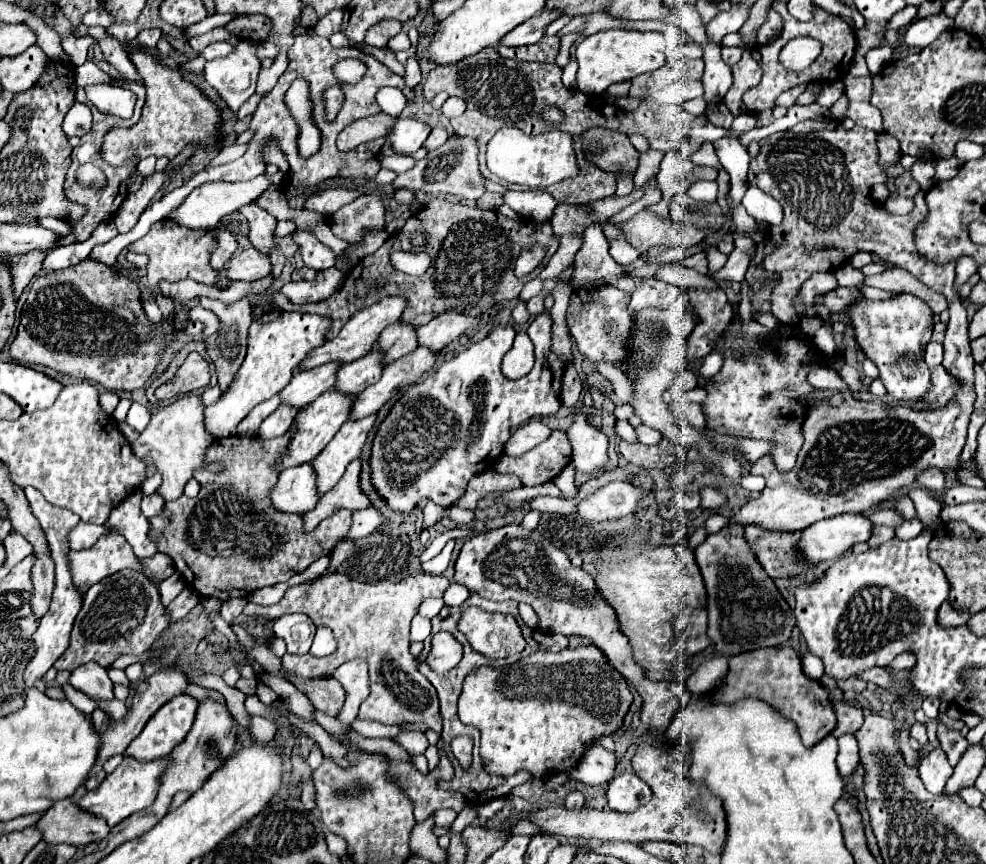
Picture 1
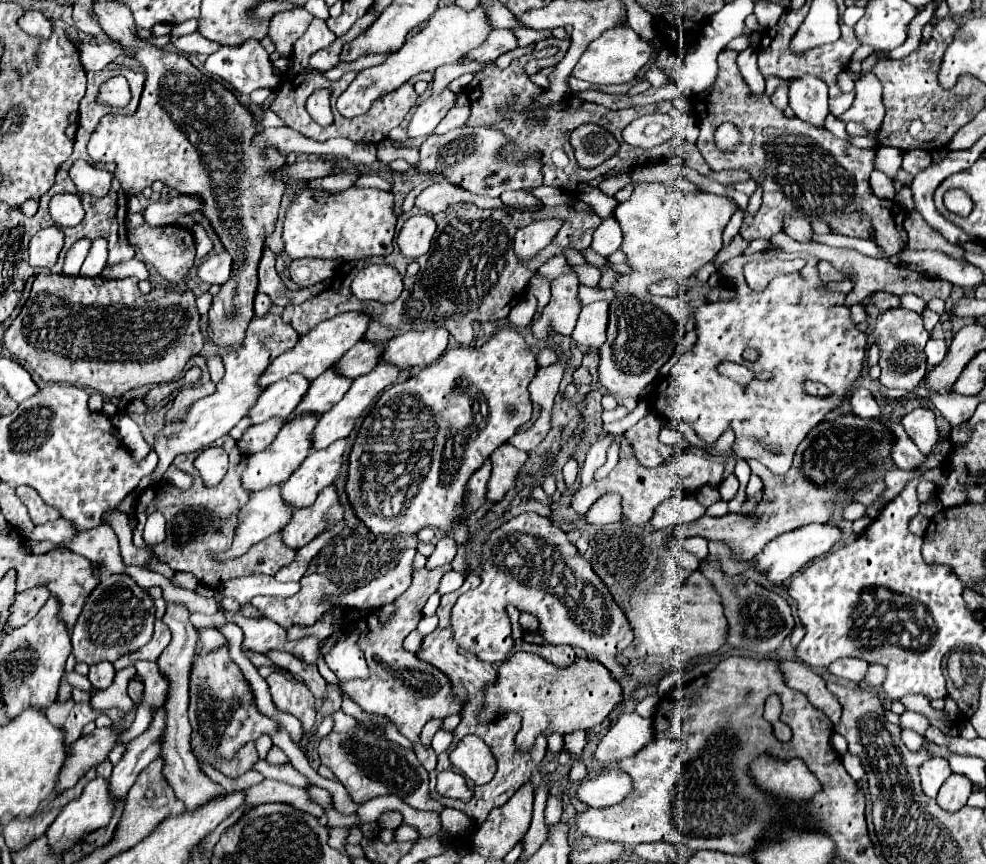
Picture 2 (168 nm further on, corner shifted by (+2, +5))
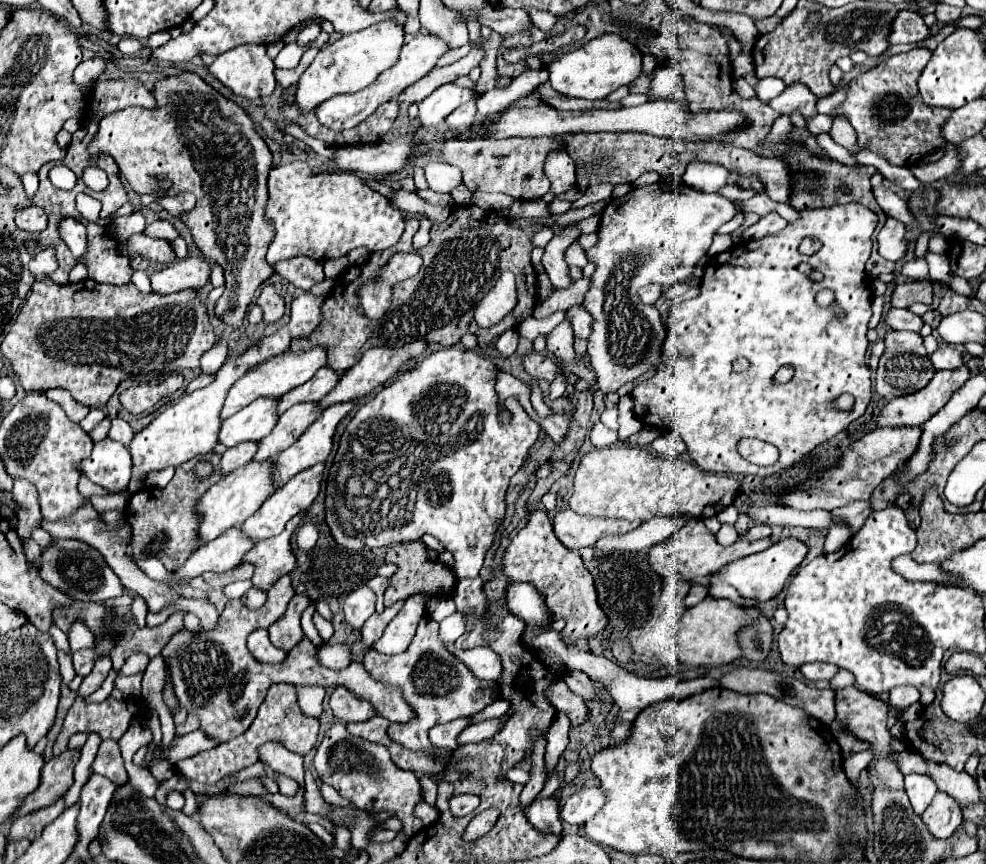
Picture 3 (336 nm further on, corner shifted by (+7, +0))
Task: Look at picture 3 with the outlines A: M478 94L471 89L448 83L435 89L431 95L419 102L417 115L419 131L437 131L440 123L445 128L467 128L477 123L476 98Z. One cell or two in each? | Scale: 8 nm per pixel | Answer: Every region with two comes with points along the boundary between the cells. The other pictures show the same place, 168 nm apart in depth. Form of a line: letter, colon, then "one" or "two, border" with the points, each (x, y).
A: two, border (476, 94), (453, 110), (444, 119), (443, 124)

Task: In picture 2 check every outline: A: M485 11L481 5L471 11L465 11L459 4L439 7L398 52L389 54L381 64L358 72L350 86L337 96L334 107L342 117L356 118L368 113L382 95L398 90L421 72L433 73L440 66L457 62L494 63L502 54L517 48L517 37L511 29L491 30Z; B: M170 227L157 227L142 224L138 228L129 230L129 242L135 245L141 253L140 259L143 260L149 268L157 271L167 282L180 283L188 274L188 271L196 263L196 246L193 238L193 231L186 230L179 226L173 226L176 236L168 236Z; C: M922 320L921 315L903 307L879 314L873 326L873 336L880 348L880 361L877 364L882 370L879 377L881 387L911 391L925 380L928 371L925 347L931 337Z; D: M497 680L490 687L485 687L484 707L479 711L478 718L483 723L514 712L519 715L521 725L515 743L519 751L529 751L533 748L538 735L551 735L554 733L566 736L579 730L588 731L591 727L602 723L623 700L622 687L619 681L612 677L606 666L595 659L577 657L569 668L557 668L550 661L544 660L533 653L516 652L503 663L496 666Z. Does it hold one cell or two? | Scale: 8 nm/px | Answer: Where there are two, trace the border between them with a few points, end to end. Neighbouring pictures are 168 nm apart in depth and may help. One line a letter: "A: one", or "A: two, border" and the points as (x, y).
A: two, border (491, 30), (478, 45), (461, 59), (462, 61)
B: one
C: one
D: one

